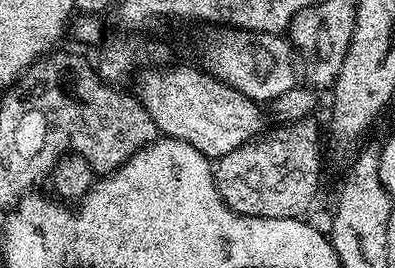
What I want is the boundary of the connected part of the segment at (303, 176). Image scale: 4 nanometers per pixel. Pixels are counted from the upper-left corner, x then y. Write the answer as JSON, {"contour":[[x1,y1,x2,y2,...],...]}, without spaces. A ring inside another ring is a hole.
{"contour":[[317,118,297,119,294,123,275,126,275,131,267,130,265,134,257,139,251,139,240,149,232,149,224,157,220,157,214,164,214,185,218,190,222,202,228,209,232,209,237,215,247,215,248,217,262,217,268,219,301,219,315,206,314,198,318,195,318,182,322,179,322,155,318,152,318,123]]}

